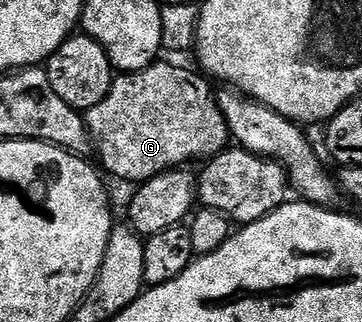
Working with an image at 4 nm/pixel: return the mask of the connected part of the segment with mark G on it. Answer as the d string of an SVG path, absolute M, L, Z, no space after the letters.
M157 62L140 72L125 72L113 79L106 98L83 113L94 152L100 155L99 167L105 173L108 171L120 180L143 182L167 172L169 168L188 166L191 160L214 157L229 147L228 123L216 104L217 93L212 92L213 85L199 71L196 72L179 68L176 64Z

